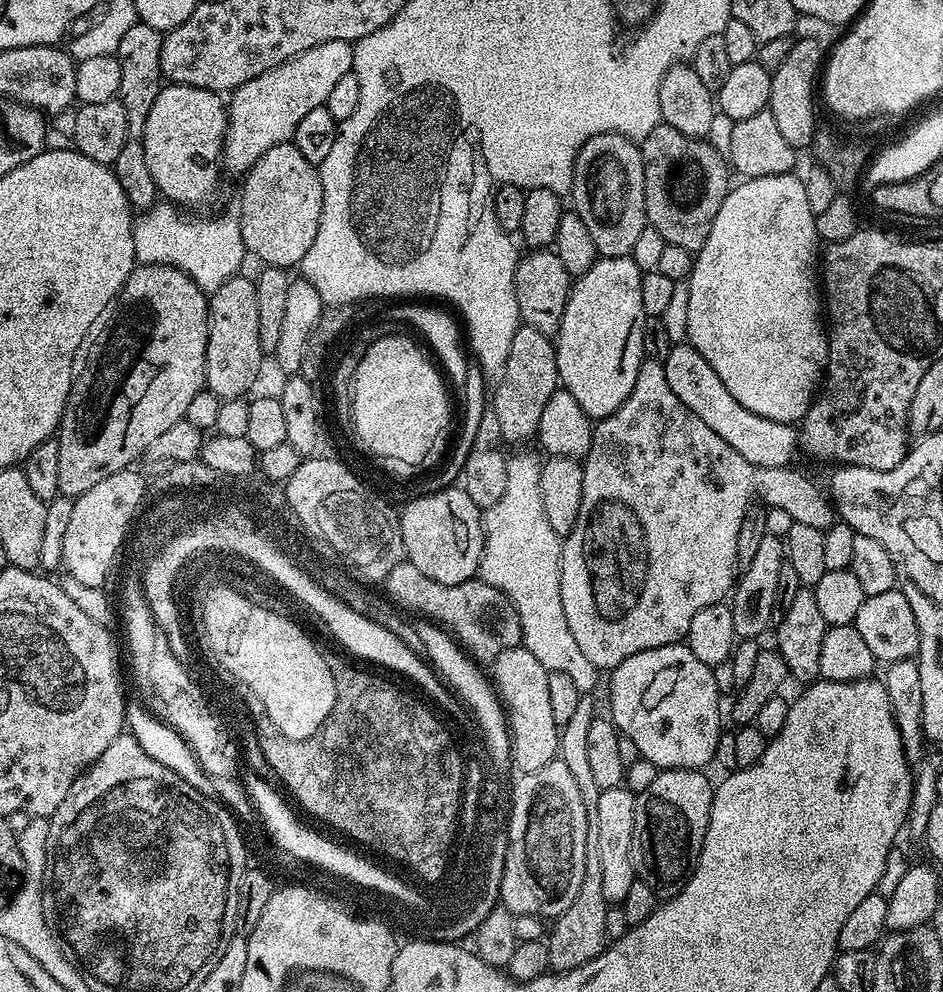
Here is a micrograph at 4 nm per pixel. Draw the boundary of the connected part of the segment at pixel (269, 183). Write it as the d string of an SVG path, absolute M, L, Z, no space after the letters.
M289 142L270 146L258 162L243 177L244 189L240 192L240 212L238 223L242 242L249 257L257 256L261 265L269 268L295 269L306 258L306 250L314 246L314 237L318 235L318 222L322 218L322 182L317 165L306 162L296 145Z

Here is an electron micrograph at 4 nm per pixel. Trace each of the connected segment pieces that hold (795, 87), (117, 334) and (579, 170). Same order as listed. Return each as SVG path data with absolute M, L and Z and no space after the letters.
M797 39L790 54L782 58L782 66L772 72L772 96L768 99L768 108L774 114L774 123L782 133L782 138L790 142L797 150L807 149L812 142L818 121L816 121L816 100L818 104L818 77L822 72L825 49L818 42Z
M137 264L133 268L132 273L126 278L126 282L120 288L115 300L112 301L107 309L106 315L103 317L102 323L99 325L98 331L95 333L96 341L92 344L92 349L88 352L88 357L84 360L84 369L75 373L72 381L72 389L68 391L68 401L64 407L64 417L60 419L60 427L58 429L58 486L60 487L59 495L78 497L86 490L90 490L90 486L94 486L94 482L102 482L102 478L110 478L110 474L120 472L123 468L129 467L140 454L141 456L147 451L148 442L140 437L140 430L144 428L144 424L152 424L152 418L160 418L156 410L160 408L172 408L176 417L180 420L184 419L186 414L186 406L190 406L190 398L194 398L194 394L198 394L205 387L204 383L204 367L206 366L206 346L208 345L208 302L209 297L205 292L197 286L182 270L178 270L173 264Z
M617 132L591 136L574 158L571 207L579 211L600 256L626 256L648 224L640 144Z

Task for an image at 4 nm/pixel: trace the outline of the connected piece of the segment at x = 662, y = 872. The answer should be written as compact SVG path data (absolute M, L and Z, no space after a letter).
M670 768L657 771L652 785L647 790L636 793L634 806L634 838L632 839L632 865L636 879L646 882L657 897L676 896L684 888L684 883L692 877L692 871L704 849L706 826L710 822L713 781L704 777L703 771L694 768Z

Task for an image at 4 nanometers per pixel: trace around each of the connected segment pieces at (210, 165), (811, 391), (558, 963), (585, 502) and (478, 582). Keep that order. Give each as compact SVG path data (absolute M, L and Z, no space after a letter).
M169 83L161 87L158 98L154 98L154 106L150 106L150 114L146 114L142 143L150 178L154 178L156 191L165 201L176 206L204 204L215 194L216 183L219 182L220 176L222 177L218 161L222 156L222 145L227 129L228 110L225 101L217 93L185 84Z
M783 172L762 178L744 178L741 184L729 187L722 206L718 206L718 214L714 218L714 226L710 226L710 234L706 234L706 242L692 261L692 274L686 283L690 294L690 310L688 311L688 340L692 347L714 366L714 374L722 378L726 390L738 398L746 410L758 414L762 418L770 418L774 422L795 425L803 421L808 407L818 395L828 367L828 333L822 319L822 280L818 275L818 252L816 256L816 216L810 210L810 202L806 198L806 186L799 175Z
M581 695L578 711L560 728L560 751L558 758L566 762L570 775L578 786L578 794L582 794L582 806L586 806L586 874L582 878L582 886L578 886L578 898L566 906L562 915L555 917L553 926L546 936L548 945L548 966L552 972L569 972L586 962L590 962L604 951L606 937L604 923L609 910L609 902L602 894L602 865L598 859L598 794L602 789L592 777L592 767L588 760L587 741L590 722L597 715L592 705L593 697Z
M644 359L638 370L638 378L634 381L634 390L630 390L630 398L614 410L614 414L602 417L595 421L592 430L590 450L583 461L584 473L582 474L582 506L578 506L578 522L574 522L574 530L563 537L560 546L560 593L562 594L562 610L566 613L566 626L570 626L570 634L574 634L574 642L578 642L582 654L586 654L588 661L597 670L611 670L626 658L634 654L642 654L642 650L654 650L658 646L679 644L685 639L690 630L690 622L698 610L706 606L721 603L733 591L738 579L736 555L738 554L738 530L742 530L742 518L746 518L748 509L753 507L756 499L765 500L768 508L781 508L790 514L792 521L806 526L814 526L814 530L823 532L834 523L837 523L835 507L829 493L824 492L804 472L795 472L795 467L785 466L771 470L757 470L753 464L746 462L734 446L722 442L694 410L690 410L670 390L670 382L666 382L664 365L661 361Z
M401 562L388 571L388 575L382 581L382 587L388 591L389 598L398 607L405 608L408 612L417 612L417 617L440 625L476 662L483 662L482 660L491 662L498 654L502 654L502 650L521 647L522 626L518 610L512 605L505 592L490 586L485 580L473 578L466 582L458 582L454 586L446 586L442 582L434 582L434 578L426 578L426 574L422 574L422 570L418 570L418 566Z

